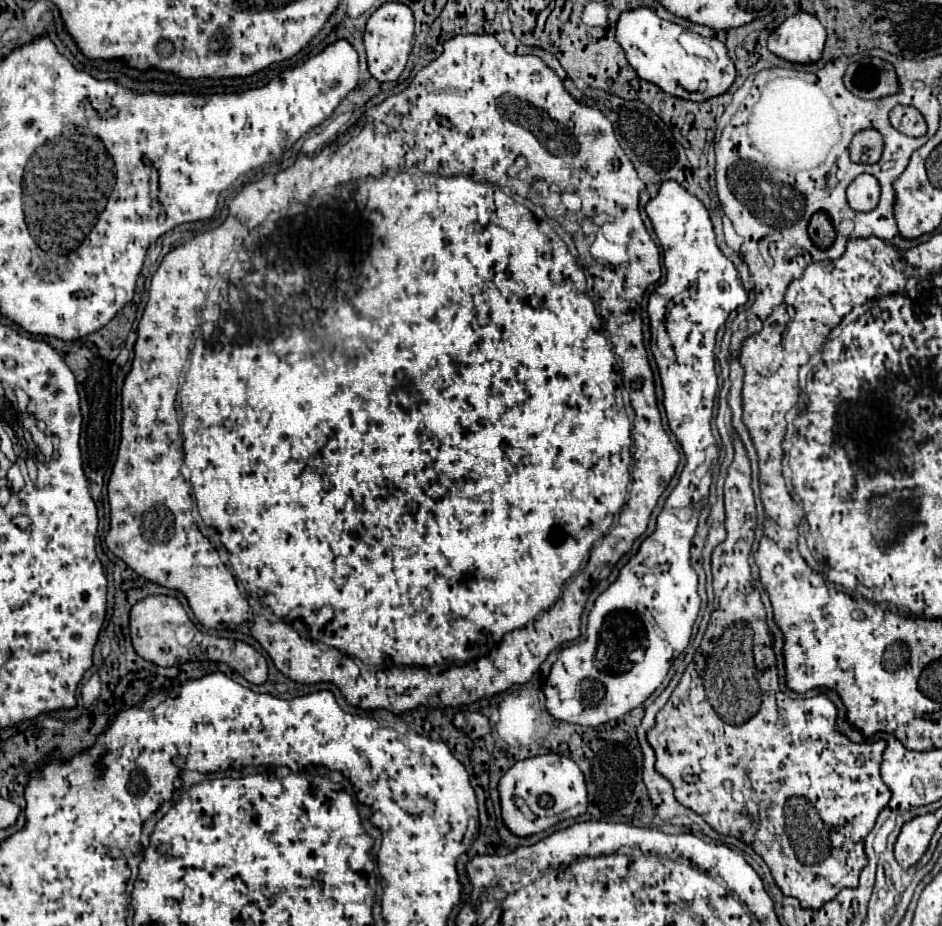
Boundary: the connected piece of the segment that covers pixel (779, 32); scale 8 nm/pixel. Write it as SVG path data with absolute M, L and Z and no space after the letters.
M797 12L781 22L769 36L769 50L795 64L811 64L821 58L825 28L817 16Z

